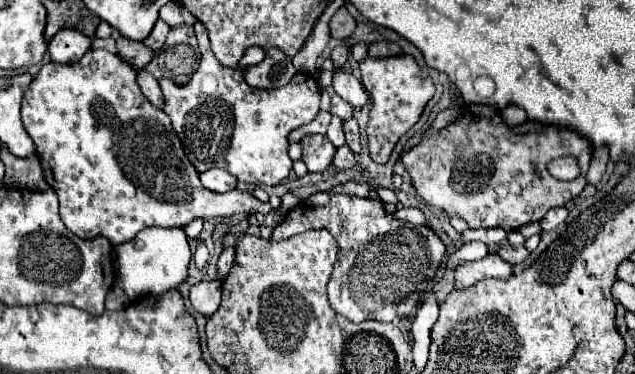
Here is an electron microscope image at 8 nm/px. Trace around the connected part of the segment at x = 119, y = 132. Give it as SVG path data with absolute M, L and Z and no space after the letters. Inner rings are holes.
M90 49L78 63L46 63L34 77L22 99L22 123L36 145L48 185L60 199L60 217L64 225L82 239L106 237L112 245L126 243L146 227L186 227L194 219L232 217L240 213L270 213L268 203L258 201L248 191L214 193L202 187L198 171L186 159L180 139L166 123L162 109L154 107L138 89L136 69L106 49ZM126 87L134 93L130 117L120 115L118 91Z

